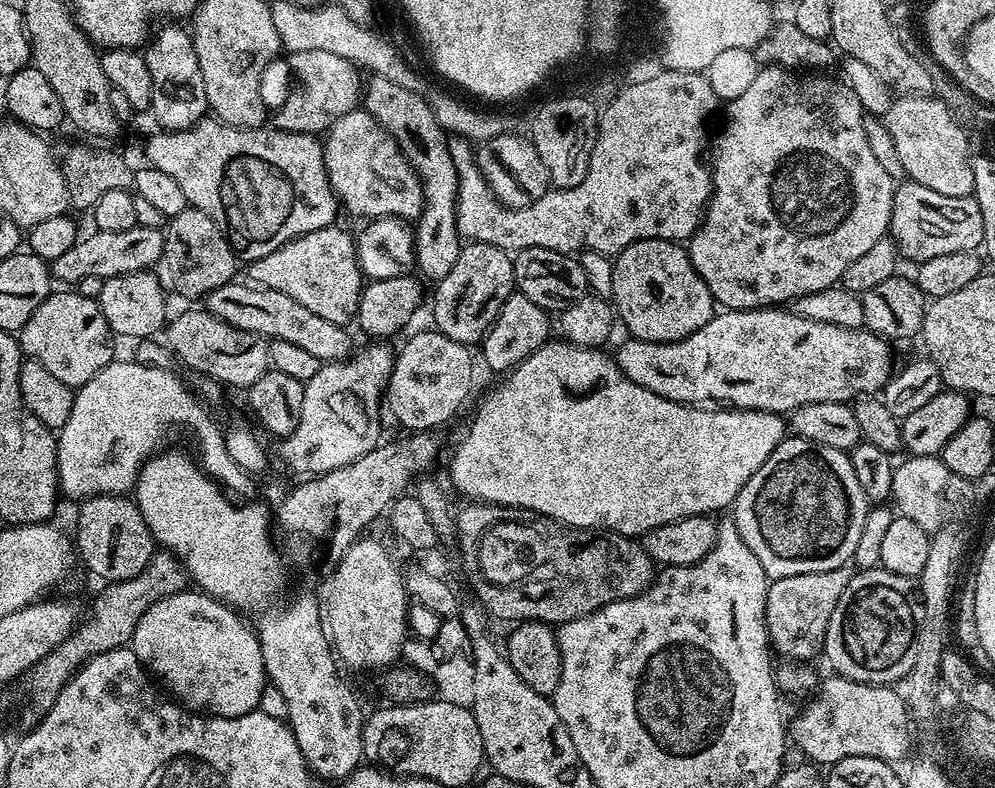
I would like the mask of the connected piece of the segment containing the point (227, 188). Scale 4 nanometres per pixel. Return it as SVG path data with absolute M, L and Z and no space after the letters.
M205 118L177 132L156 130L144 144L144 156L148 159L145 160L147 167L163 170L178 182L191 207L214 218L231 242L233 252L243 259L245 256L245 261L261 260L287 240L337 223L338 201L326 174L324 146L321 137L311 132L287 132L275 126L239 128L215 118Z

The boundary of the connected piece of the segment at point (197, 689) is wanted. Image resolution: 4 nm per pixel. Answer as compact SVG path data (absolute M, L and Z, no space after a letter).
M185 590L154 602L138 618L130 647L145 669L181 705L204 714L238 718L259 709L266 683L260 637L240 619L239 611L207 592Z

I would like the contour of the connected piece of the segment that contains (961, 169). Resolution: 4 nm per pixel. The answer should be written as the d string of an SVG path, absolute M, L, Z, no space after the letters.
M904 94L893 99L886 117L894 150L902 161L904 175L911 183L926 186L950 198L975 193L972 161L968 152L969 133L959 124L946 105L932 94Z

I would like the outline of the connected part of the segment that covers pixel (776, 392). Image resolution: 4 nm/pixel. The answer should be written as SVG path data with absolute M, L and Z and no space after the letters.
M769 306L767 308L742 308L739 310L717 311L710 318L710 322L706 322L706 326L702 326L698 330L694 330L694 334L690 334L686 338L675 340L674 342L662 342L659 344L658 342L624 338L624 341L617 346L616 352L614 351L614 359L617 366L622 370L622 374L626 378L630 378L630 382L634 382L638 386L642 386L662 398L670 398L679 404L704 406L712 402L708 400L717 400L717 405L720 406L791 414L798 406L806 406L814 402L838 402L839 404L846 404L855 401L857 398L864 398L869 394L879 393L884 385L887 384L888 379L894 371L892 348L893 345L885 340L883 336L876 336L865 327L843 328L842 326L834 326L830 322L818 322L817 320L800 316L794 310L785 310L780 306Z

